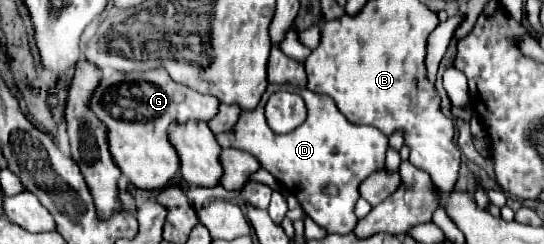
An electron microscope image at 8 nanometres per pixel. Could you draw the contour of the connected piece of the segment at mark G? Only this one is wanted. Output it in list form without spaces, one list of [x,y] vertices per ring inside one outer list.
[[[163,68],[147,72],[113,72],[103,78],[91,100],[91,110],[109,126],[111,156],[121,172],[143,190],[163,190],[179,178],[179,154],[169,142],[169,124],[189,120],[211,120],[219,112],[215,96],[199,94],[193,88],[177,84]]]

